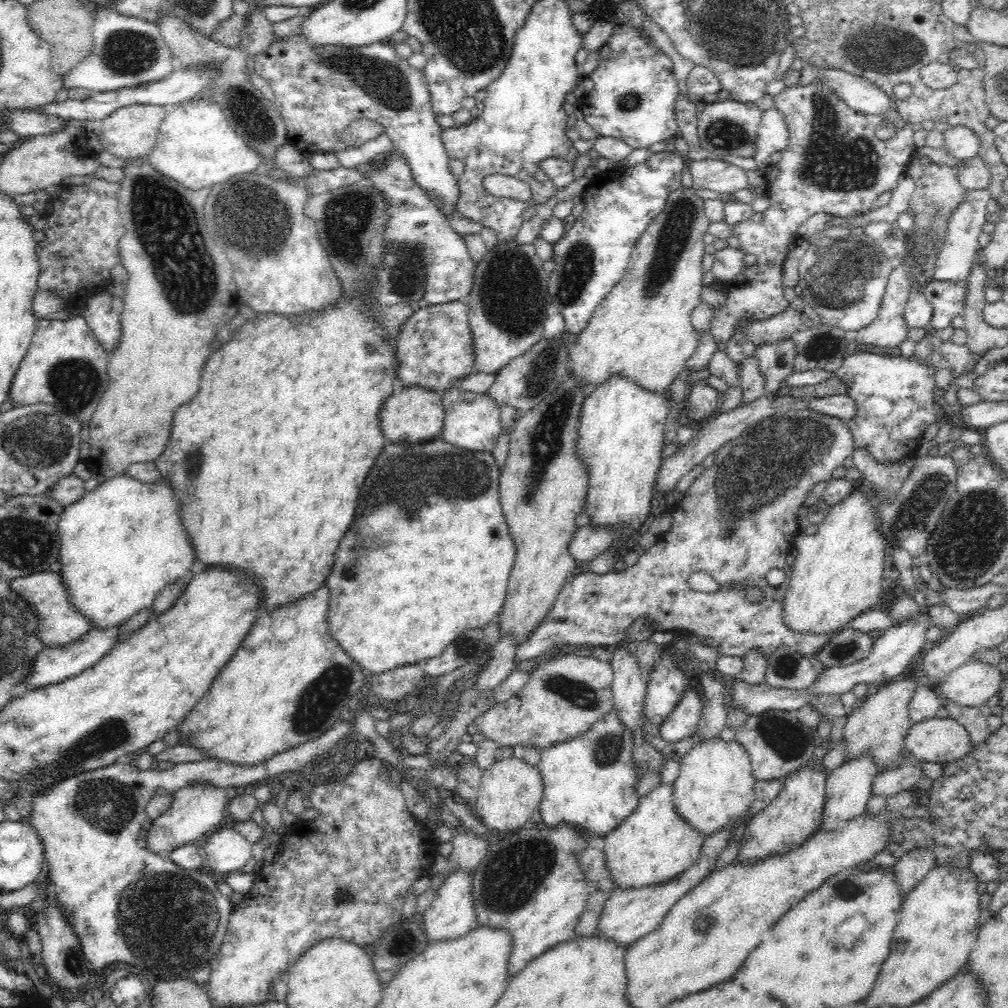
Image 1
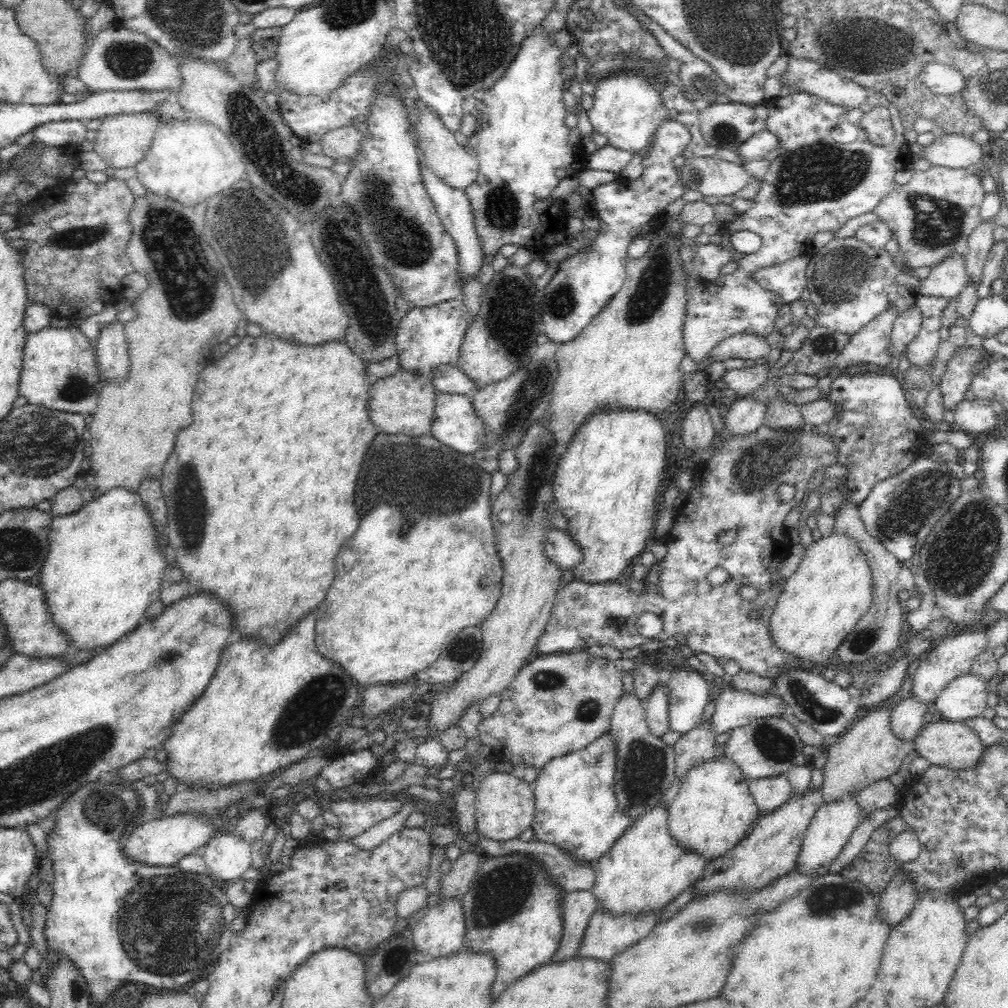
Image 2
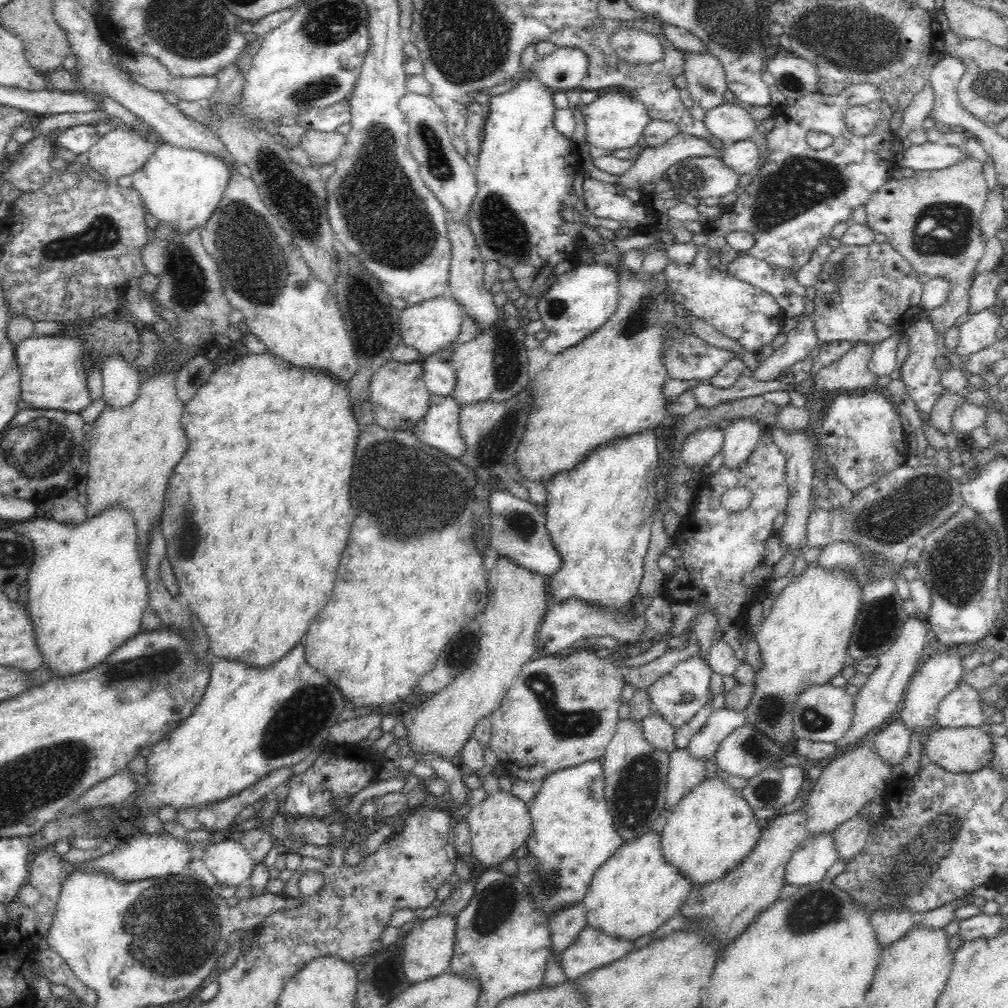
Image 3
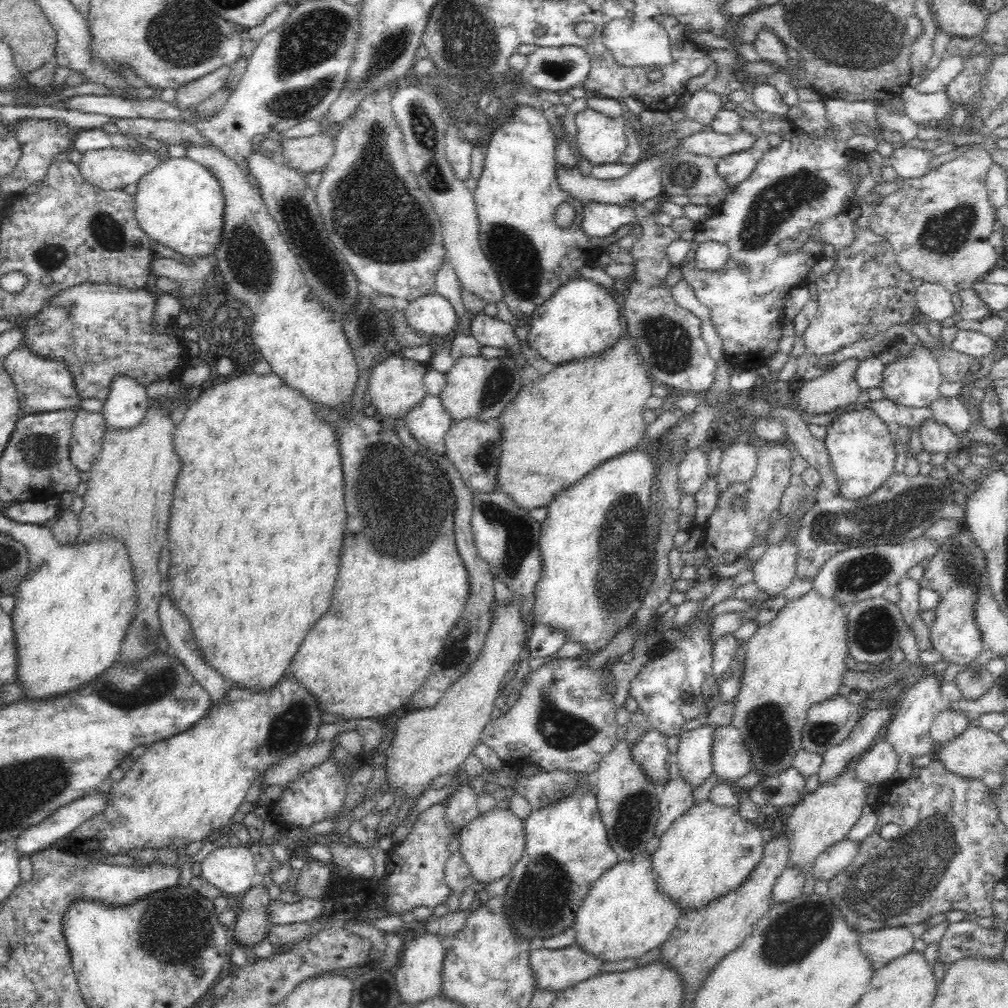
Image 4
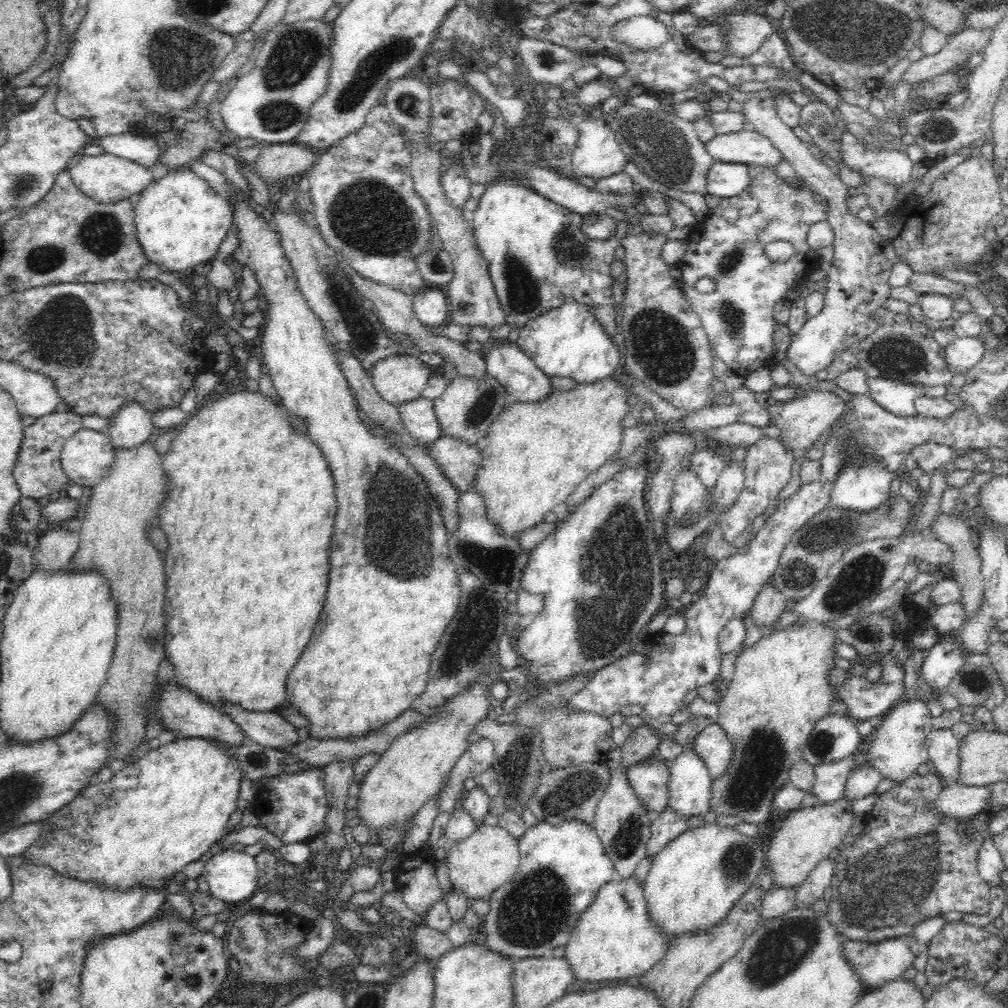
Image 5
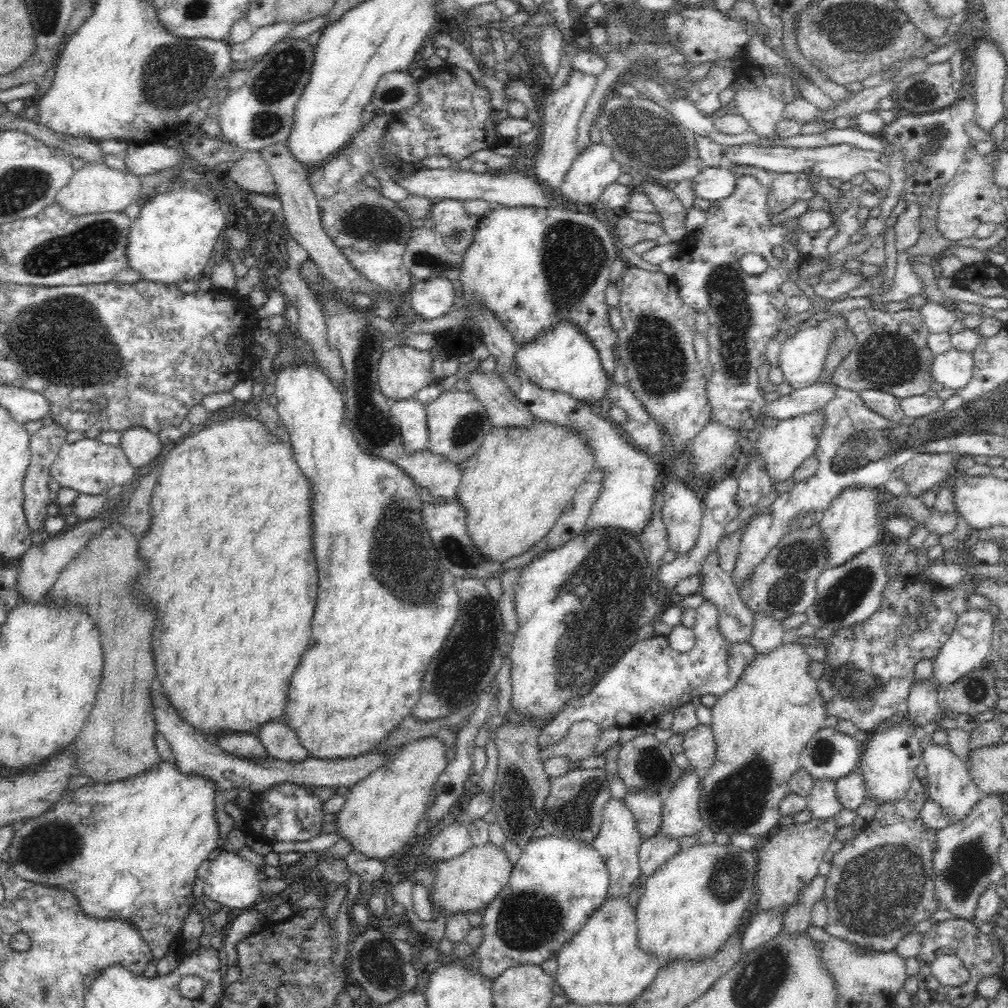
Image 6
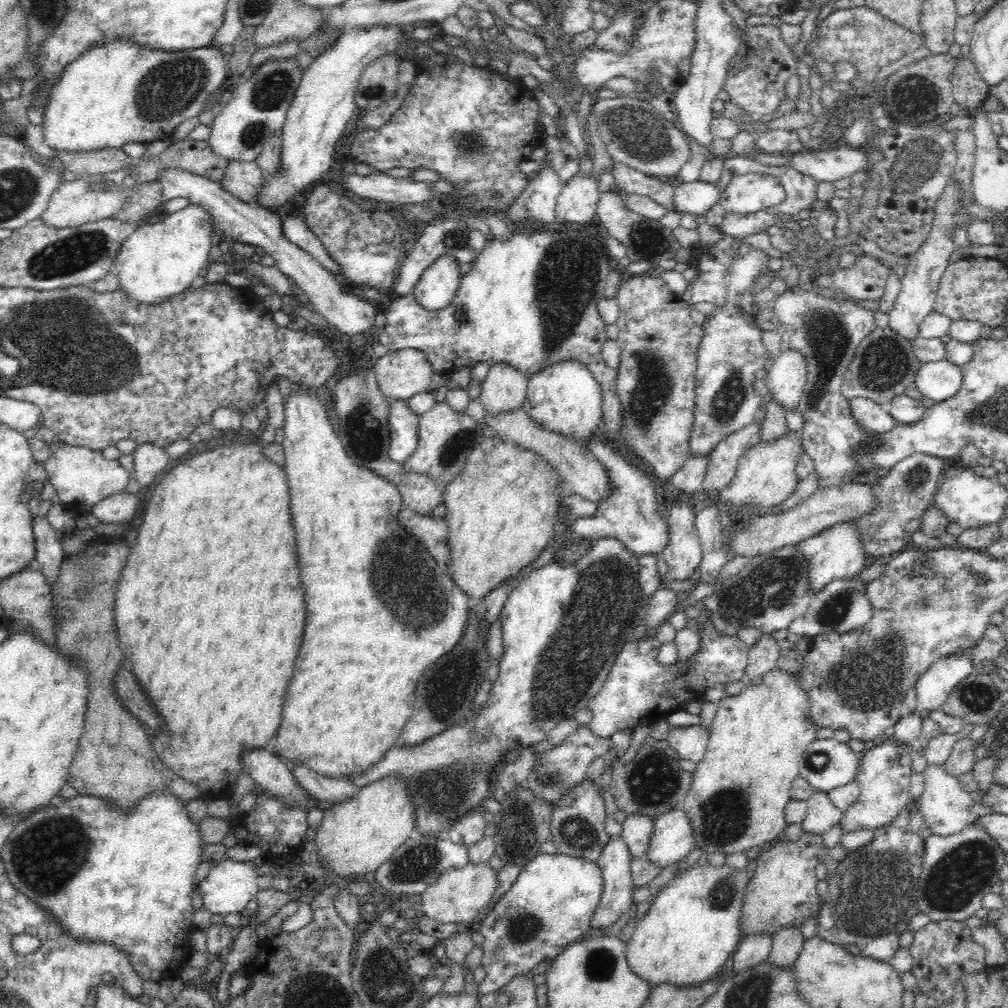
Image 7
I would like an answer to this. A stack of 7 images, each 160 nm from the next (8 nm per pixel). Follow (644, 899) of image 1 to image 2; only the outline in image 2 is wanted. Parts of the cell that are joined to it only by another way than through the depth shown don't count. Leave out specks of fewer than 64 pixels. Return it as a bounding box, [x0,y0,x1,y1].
[577,774,791,961]

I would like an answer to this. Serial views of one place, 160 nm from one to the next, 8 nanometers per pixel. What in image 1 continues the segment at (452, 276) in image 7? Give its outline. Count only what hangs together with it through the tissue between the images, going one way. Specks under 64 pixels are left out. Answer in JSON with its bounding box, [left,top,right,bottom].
[395,301,475,396]

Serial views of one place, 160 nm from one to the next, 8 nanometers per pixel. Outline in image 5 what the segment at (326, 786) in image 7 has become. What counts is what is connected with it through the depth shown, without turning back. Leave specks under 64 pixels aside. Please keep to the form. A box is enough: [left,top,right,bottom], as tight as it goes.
[220,700,298,749]

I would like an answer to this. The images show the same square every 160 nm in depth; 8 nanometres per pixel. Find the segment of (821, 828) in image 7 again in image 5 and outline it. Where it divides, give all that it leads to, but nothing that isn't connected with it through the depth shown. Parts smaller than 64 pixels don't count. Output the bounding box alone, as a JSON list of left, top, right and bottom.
[811,736,865,803]

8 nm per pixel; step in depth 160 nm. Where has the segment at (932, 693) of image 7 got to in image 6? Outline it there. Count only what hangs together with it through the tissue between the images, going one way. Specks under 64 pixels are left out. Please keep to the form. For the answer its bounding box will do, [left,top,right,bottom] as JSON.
[933,608,998,690]

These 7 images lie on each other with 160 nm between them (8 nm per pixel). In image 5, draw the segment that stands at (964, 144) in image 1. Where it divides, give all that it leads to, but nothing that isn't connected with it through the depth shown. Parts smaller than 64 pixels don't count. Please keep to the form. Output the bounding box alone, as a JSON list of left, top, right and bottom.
[841,131,914,186]

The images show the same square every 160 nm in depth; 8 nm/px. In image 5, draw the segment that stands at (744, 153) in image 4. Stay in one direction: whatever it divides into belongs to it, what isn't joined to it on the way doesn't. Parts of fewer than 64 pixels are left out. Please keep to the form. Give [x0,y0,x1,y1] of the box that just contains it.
[707,161,750,199]

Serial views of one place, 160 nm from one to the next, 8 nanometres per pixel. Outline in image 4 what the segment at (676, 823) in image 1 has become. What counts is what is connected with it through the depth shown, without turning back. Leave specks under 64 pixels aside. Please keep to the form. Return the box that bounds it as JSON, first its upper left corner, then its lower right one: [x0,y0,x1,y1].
[574,852,681,962]

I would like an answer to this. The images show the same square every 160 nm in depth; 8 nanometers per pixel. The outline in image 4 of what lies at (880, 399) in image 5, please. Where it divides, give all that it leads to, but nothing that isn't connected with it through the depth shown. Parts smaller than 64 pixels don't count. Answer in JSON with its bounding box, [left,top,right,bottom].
[881,344,944,408]

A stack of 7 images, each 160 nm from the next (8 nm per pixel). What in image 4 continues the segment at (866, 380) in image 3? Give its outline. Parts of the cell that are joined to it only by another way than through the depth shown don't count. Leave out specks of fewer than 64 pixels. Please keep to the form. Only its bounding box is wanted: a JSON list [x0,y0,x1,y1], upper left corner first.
[795,358,862,414]

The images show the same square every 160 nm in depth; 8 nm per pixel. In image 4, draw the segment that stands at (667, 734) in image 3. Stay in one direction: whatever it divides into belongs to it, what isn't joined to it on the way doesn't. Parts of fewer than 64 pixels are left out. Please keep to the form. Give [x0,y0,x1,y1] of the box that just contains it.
[632,728,673,786]

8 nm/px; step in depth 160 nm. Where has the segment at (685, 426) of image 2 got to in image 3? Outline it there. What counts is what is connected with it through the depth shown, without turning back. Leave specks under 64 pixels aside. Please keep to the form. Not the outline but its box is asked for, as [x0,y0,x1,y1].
[680,426,723,474]

